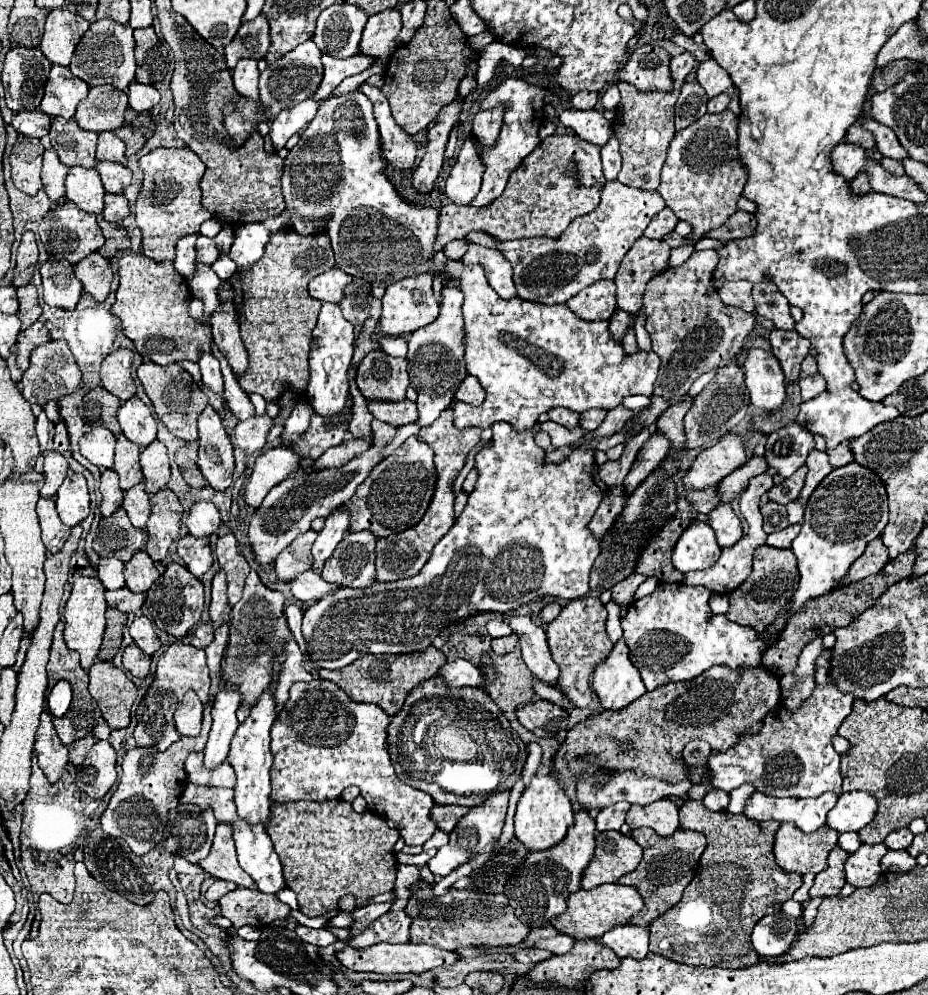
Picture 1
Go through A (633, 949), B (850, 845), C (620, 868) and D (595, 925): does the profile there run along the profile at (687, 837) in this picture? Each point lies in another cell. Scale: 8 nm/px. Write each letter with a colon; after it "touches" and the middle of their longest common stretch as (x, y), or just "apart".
A: touches (638, 925)
B: apart
C: touches (639, 860)
D: touches (639, 895)

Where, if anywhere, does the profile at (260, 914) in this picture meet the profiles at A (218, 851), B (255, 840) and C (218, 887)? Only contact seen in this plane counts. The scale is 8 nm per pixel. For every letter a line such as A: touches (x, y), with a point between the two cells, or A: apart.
A: touches (247, 887)
B: touches (264, 892)
C: touches (221, 896)

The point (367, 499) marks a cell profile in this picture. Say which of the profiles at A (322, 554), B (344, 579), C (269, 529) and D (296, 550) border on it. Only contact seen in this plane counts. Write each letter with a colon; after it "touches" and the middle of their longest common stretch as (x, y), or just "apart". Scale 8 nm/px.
A: touches (349, 518)
B: touches (363, 530)
C: touches (360, 483)
D: apart

